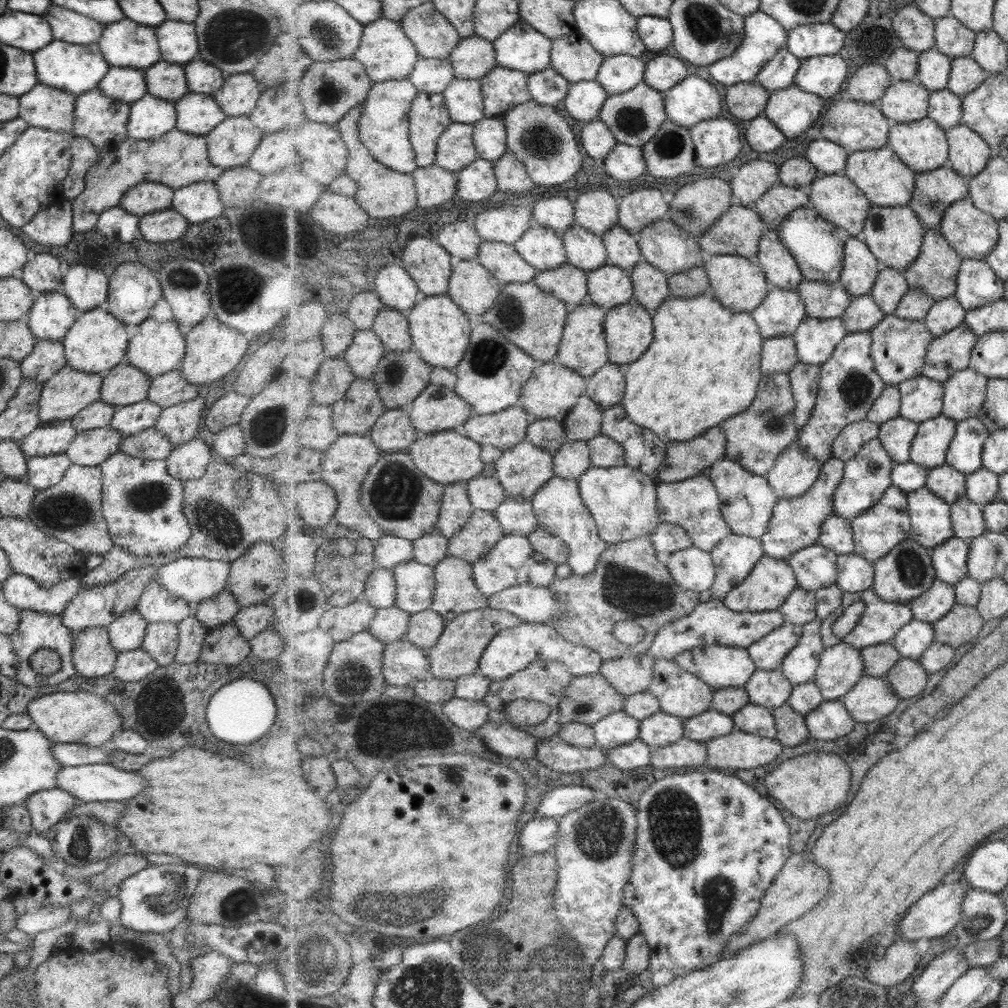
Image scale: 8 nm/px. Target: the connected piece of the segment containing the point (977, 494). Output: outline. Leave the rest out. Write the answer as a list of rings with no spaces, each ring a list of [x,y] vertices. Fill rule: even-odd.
[[[985,467],[967,475],[967,497],[979,506],[985,506],[998,500],[1000,492],[1000,475]]]

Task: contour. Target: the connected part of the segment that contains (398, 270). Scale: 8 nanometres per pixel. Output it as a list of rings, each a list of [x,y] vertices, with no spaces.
[[[389,264],[377,273],[376,293],[387,307],[406,313],[423,296],[416,280],[413,280],[403,264]]]

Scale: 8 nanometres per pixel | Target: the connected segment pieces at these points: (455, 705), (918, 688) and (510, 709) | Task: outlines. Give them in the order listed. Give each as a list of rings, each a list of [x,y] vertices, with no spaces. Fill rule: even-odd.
[[[456,696],[443,705],[449,720],[465,730],[476,732],[489,721],[491,709],[484,700],[467,700]]]
[[[902,658],[891,671],[887,678],[891,681],[894,691],[901,699],[919,696],[929,682],[929,673],[923,668],[918,659]]]
[[[525,698],[514,700],[505,708],[509,722],[519,728],[544,723],[549,718],[551,711],[552,708],[548,704]]]

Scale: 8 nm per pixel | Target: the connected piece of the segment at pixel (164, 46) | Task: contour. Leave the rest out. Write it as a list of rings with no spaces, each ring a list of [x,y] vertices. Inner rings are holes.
[[[165,20],[155,27],[155,34],[161,60],[184,66],[196,59],[198,44],[193,24]]]

